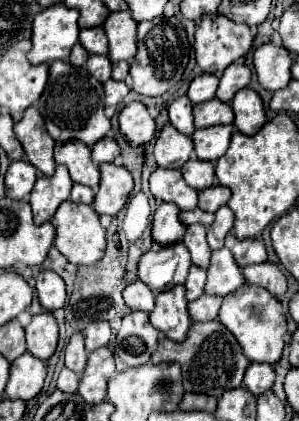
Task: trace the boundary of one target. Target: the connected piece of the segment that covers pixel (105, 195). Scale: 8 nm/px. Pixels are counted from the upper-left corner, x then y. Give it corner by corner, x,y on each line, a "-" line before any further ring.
101,164
101,184
95,194
93,208
97,214
119,214
133,190
133,176
123,166

